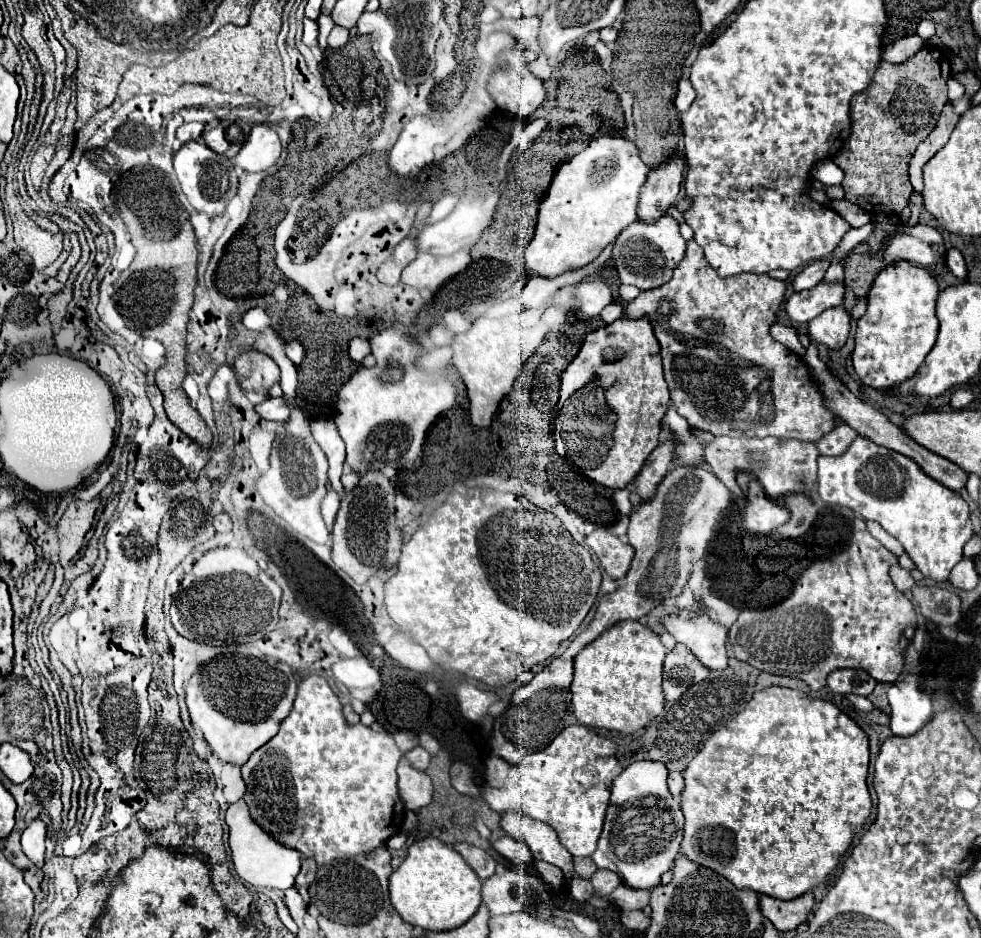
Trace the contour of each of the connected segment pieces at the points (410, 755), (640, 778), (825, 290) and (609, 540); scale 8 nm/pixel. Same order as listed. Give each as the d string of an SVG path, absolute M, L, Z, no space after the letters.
M417 746L417 748L413 748L411 752L407 752L405 756L407 756L407 760L409 760L417 770L421 770L421 772L425 772L425 774L429 776L429 771L426 770L429 768L429 764L431 764L431 754L429 754L425 748Z
M637 760L613 780L605 826L599 846L593 852L593 862L597 868L617 872L625 886L647 890L657 886L661 876L673 868L675 856L681 848L685 820L679 800L669 792L667 776L669 770L663 762Z
M817 284L817 288L797 292L785 302L785 312L795 326L803 326L823 310L843 302L843 284Z
M597 528L591 536L587 536L587 546L597 554L601 566L613 580L627 574L633 560L633 548L627 542L605 532L605 528Z

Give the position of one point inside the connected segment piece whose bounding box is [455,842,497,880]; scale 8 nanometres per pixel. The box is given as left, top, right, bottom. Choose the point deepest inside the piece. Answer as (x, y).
(483, 864)

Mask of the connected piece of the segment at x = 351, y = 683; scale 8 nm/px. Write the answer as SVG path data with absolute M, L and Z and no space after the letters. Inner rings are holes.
M349 658L333 664L333 676L347 688L369 688L379 682L377 670L365 658Z

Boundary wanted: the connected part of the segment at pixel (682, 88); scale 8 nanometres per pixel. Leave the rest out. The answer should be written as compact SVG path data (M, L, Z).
M681 80L679 86L677 86L677 98L675 98L675 106L677 106L677 112L685 112L691 104L695 96L695 88L691 86L689 80Z

